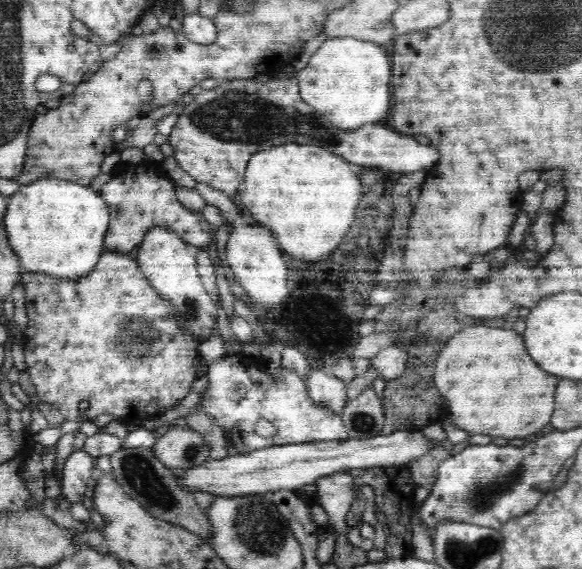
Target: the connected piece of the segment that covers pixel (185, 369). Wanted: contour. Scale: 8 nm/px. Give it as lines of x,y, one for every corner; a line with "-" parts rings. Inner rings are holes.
104,251
97,265
87,275
80,276
73,280
57,279
53,276
41,272
21,272
21,283
25,286
25,302
27,308
27,330
23,336
24,354
26,360
26,371
30,380
35,386
35,393
42,402
53,404
59,408
59,411
65,416
66,421
83,422
92,420
97,415
111,413
115,420
127,424
127,427
133,428
133,425
142,423
147,420
159,418
164,412
173,409
173,405
183,398
191,390
193,380
198,378
199,374
204,371
205,366
202,363
199,345
201,342
187,334
178,320
175,318
176,309
172,308
167,299
162,296
151,285
147,283
147,278
143,274
140,265
136,259
131,258
128,254
119,252
-
87,401
88,409
81,415
79,413
79,403

